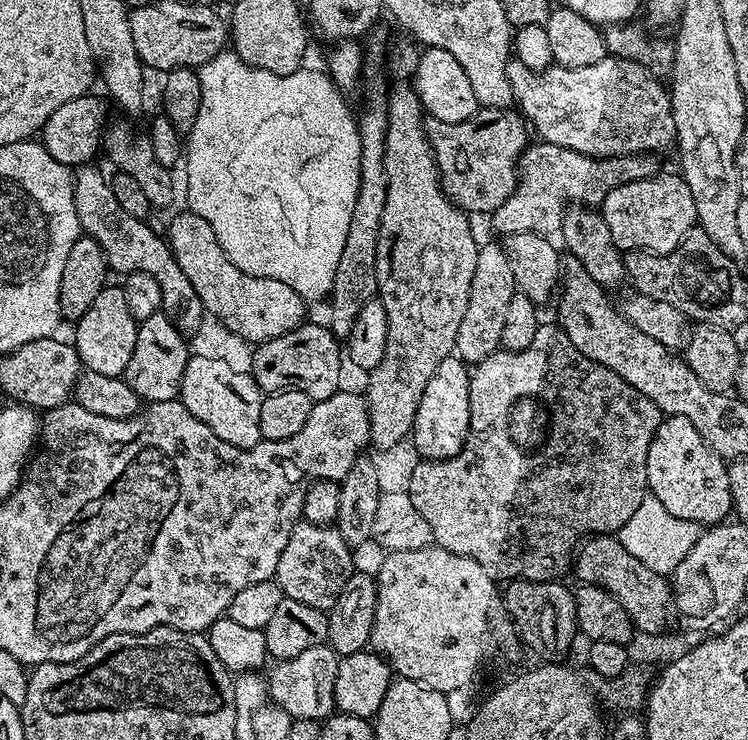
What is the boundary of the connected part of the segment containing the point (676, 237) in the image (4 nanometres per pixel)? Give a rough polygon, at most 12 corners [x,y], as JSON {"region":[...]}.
{"region":[[683,176],[626,182],[602,215],[617,248],[664,256],[697,219]]}

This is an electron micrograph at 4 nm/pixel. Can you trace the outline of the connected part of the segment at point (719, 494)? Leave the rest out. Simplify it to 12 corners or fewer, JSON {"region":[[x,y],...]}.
{"region":[[664,416],[648,492],[674,518],[732,512],[728,464],[681,416]]}

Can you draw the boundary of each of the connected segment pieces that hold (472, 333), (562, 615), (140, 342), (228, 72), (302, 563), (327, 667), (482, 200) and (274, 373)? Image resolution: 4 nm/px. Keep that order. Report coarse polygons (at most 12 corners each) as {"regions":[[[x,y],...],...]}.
{"regions":[[[499,243],[474,266],[455,355],[481,364],[500,348],[518,289]],[[514,580],[505,608],[521,643],[556,662],[578,640],[576,598]],[[163,311],[139,321],[122,379],[141,401],[179,397],[190,349]],[[198,70],[188,204],[246,274],[332,291],[360,126],[327,74]],[[298,523],[274,577],[327,613],[352,576],[335,526]],[[327,643],[279,661],[272,701],[293,720],[336,708],[337,654]],[[515,107],[425,119],[444,194],[491,214],[530,128]],[[305,322],[253,351],[261,393],[341,391],[342,344]]]}

